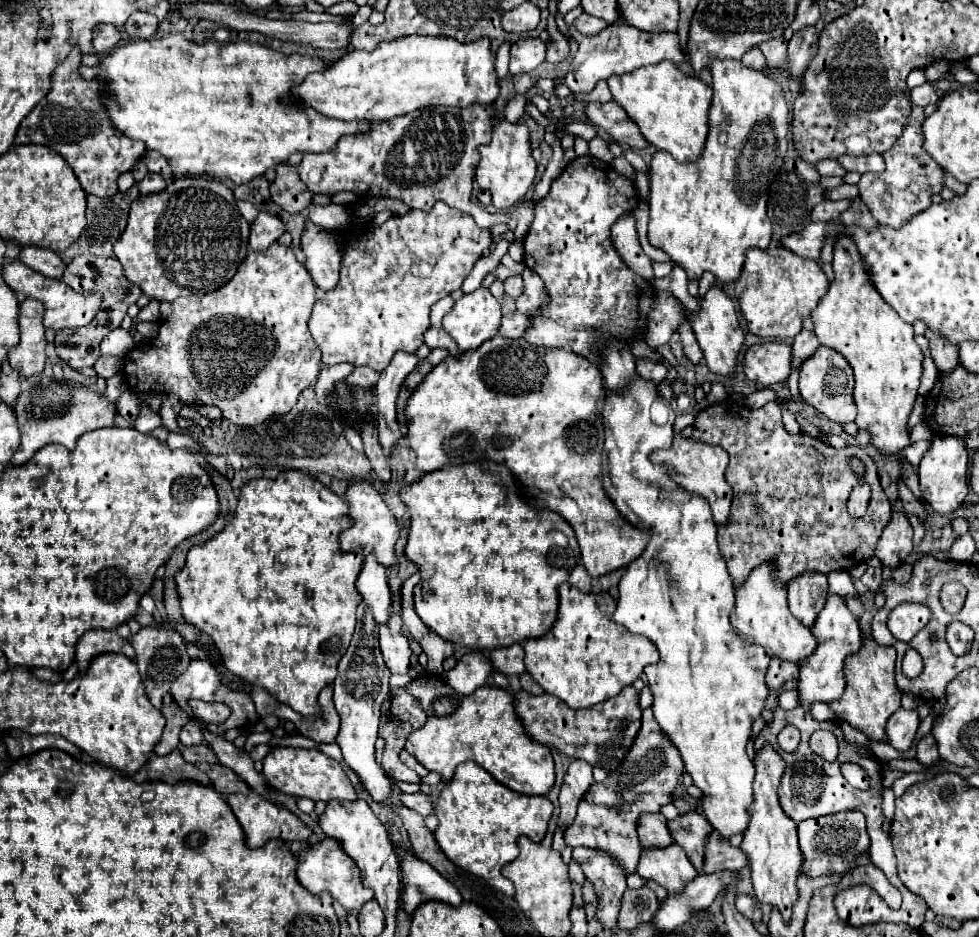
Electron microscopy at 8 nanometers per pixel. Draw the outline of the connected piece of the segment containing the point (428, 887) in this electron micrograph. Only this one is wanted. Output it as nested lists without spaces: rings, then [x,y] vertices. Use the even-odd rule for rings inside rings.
[[[399,850],[401,854],[401,878],[403,878],[403,894],[401,894],[401,906],[409,910],[409,916],[417,910],[417,906],[425,902],[445,902],[449,906],[461,904],[461,894],[445,880],[433,866],[427,862],[421,862],[407,850]]]

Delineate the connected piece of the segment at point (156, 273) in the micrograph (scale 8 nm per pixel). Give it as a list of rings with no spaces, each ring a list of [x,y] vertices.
[[[179,178],[163,192],[139,196],[131,202],[127,228],[113,246],[115,258],[121,262],[129,282],[137,284],[143,294],[155,300],[173,300],[179,296],[209,294],[225,286],[237,272],[237,266],[247,256],[249,222],[237,212],[233,192],[215,180]]]

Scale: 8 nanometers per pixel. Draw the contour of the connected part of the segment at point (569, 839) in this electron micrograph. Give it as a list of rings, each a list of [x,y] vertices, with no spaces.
[[[643,710],[641,730],[623,762],[623,766],[609,774],[603,784],[593,784],[581,798],[577,816],[573,824],[565,830],[567,846],[585,846],[597,848],[613,854],[617,862],[627,870],[627,874],[637,870],[641,844],[635,836],[635,824],[639,814],[643,812],[659,812],[659,808],[673,800],[673,792],[685,774],[685,764],[681,762],[681,754],[677,748],[661,734],[653,718],[653,710]]]

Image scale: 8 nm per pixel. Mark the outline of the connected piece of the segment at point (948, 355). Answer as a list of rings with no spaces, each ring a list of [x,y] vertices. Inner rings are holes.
[[[931,330],[925,332],[925,338],[929,340],[929,350],[931,350],[931,356],[933,356],[933,362],[935,366],[939,368],[939,372],[949,372],[949,370],[955,370],[959,360],[957,360],[957,346],[949,344],[949,342],[943,342],[943,338]]]

